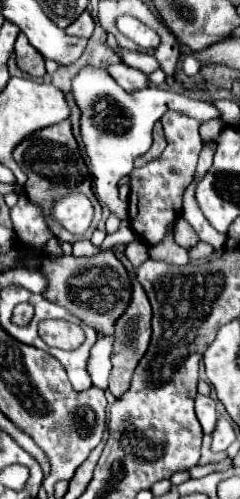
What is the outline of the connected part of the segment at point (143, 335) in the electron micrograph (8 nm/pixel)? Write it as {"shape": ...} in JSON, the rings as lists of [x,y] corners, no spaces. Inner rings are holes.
{"shape":[[[117,253],[117,257],[123,261],[123,265],[131,273],[131,279],[133,279],[133,297],[131,297],[129,309],[123,313],[121,321],[117,321],[117,329],[115,329],[115,349],[113,349],[113,357],[111,357],[113,369],[111,369],[111,377],[109,377],[109,391],[113,393],[115,399],[119,399],[125,393],[125,389],[129,389],[131,377],[133,377],[133,373],[137,369],[137,363],[145,355],[145,349],[149,347],[149,341],[151,341],[151,305],[149,305],[149,299],[147,299],[143,287],[137,283],[133,267],[125,259],[125,255]]]}

